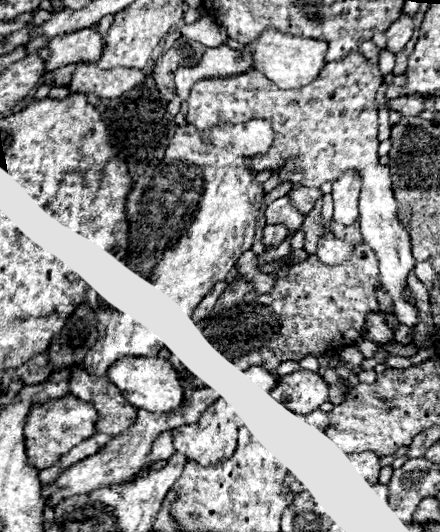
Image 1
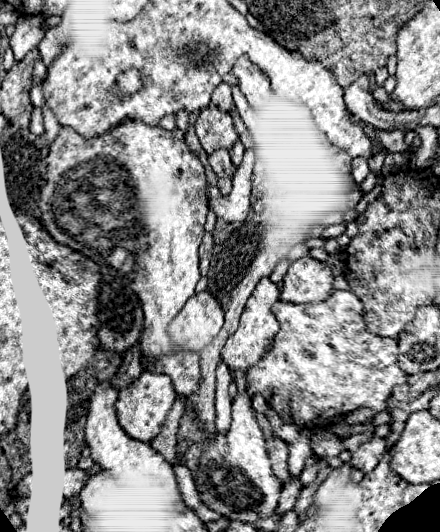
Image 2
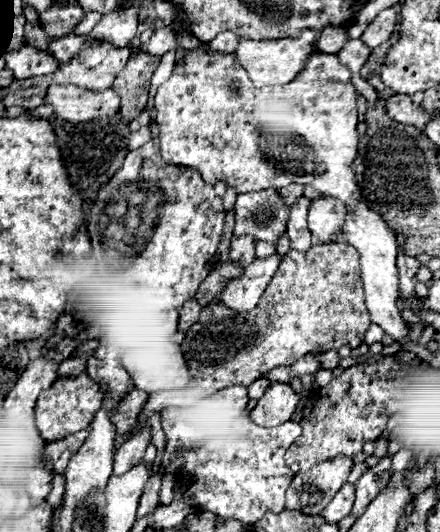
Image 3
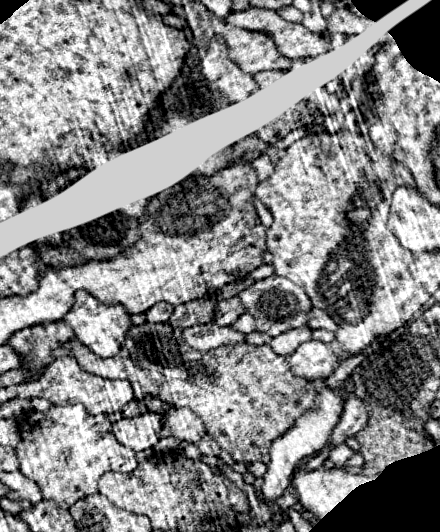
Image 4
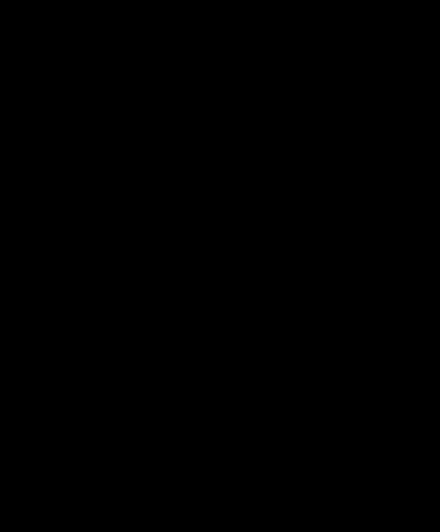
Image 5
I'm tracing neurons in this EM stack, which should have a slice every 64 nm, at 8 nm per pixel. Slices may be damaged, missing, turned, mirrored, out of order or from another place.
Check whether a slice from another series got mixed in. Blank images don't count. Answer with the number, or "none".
none

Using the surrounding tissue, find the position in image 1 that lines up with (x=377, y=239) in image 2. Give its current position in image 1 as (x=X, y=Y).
(x=382, y=393)

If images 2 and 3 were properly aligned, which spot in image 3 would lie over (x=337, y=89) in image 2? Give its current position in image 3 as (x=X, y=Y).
(x=391, y=259)

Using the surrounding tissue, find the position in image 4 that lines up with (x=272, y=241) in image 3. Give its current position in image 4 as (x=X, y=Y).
(x=261, y=327)

